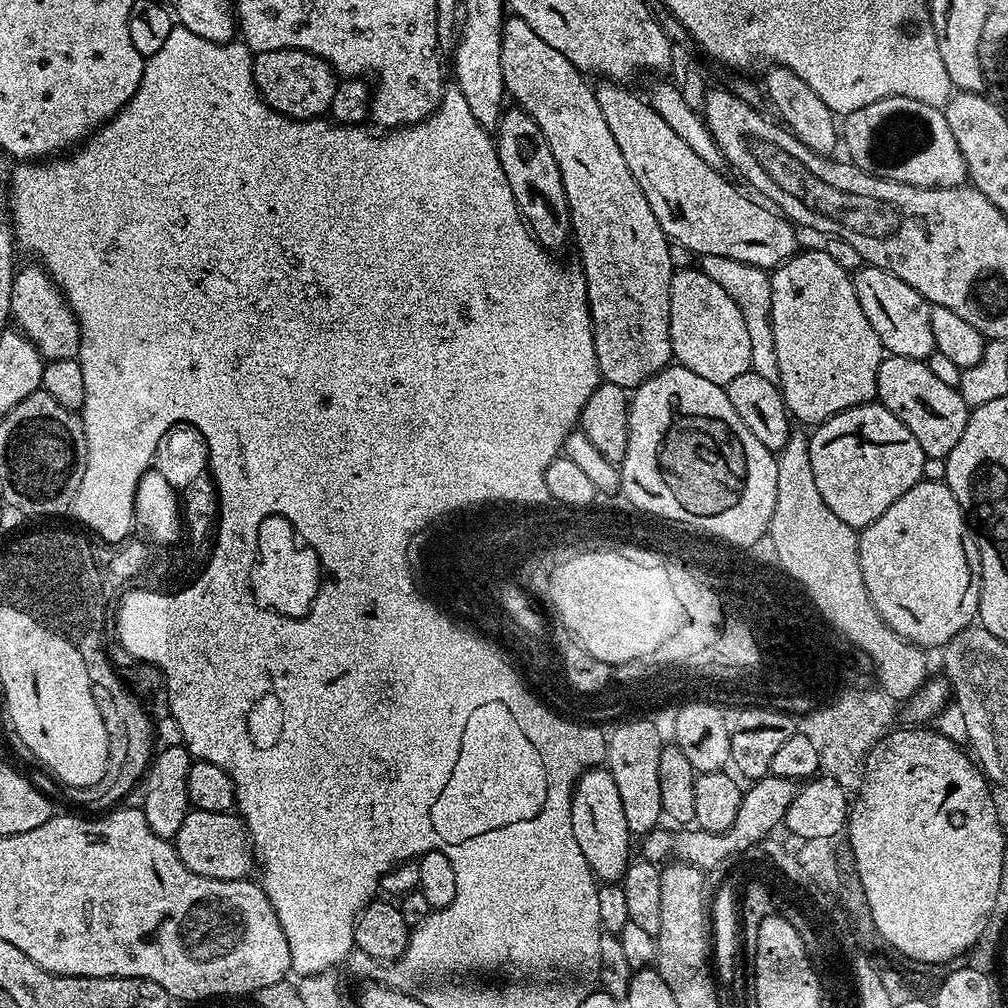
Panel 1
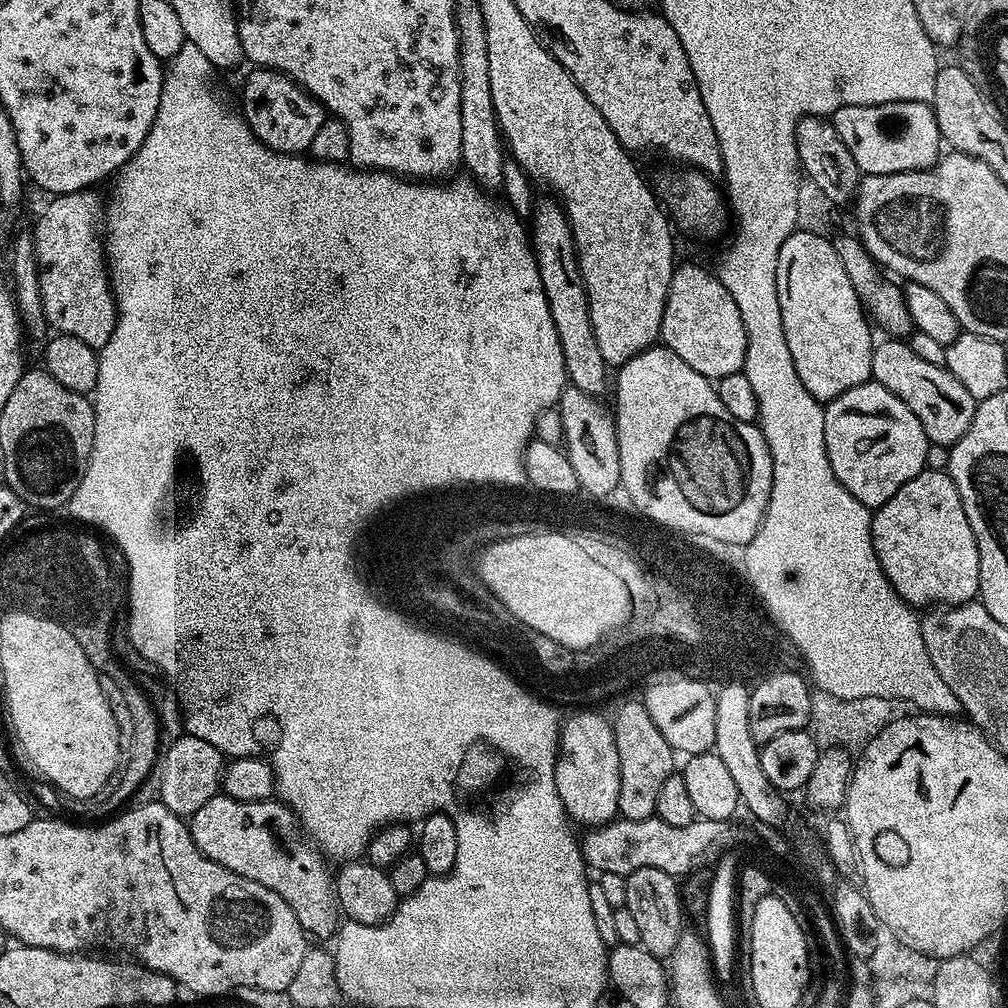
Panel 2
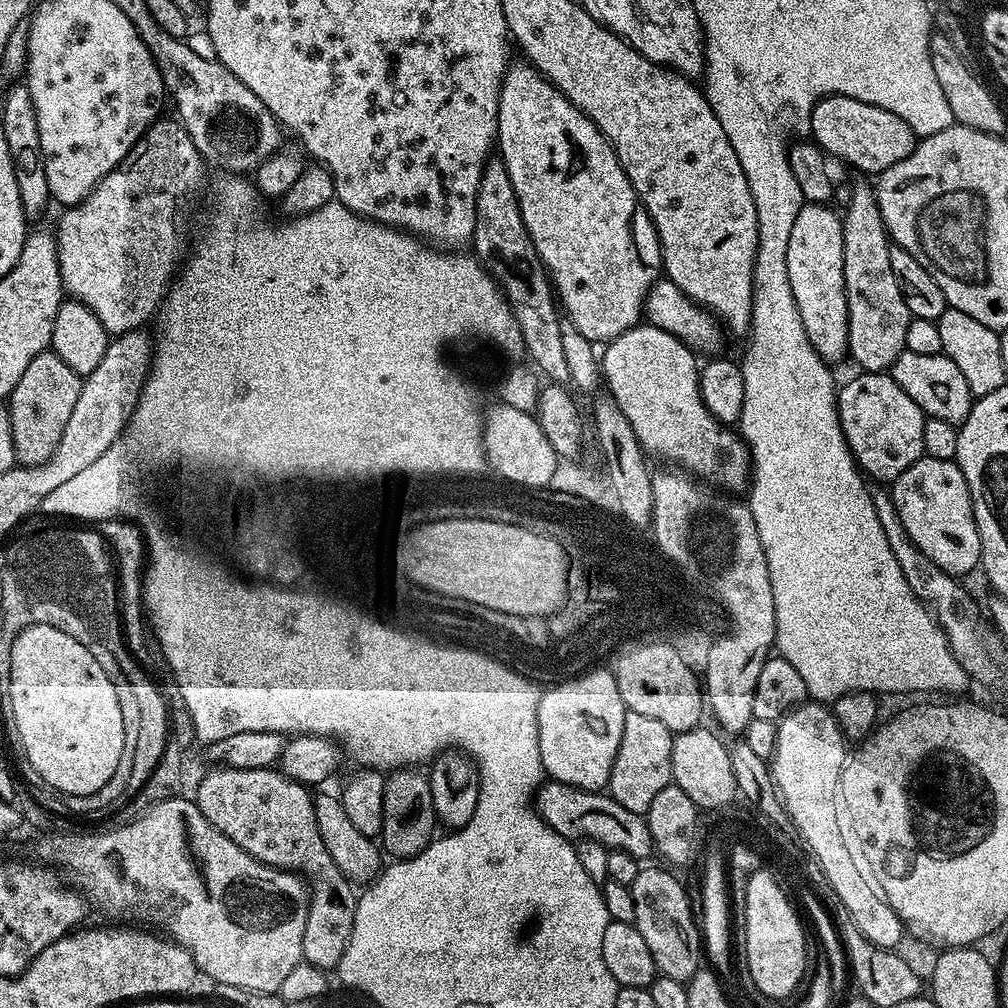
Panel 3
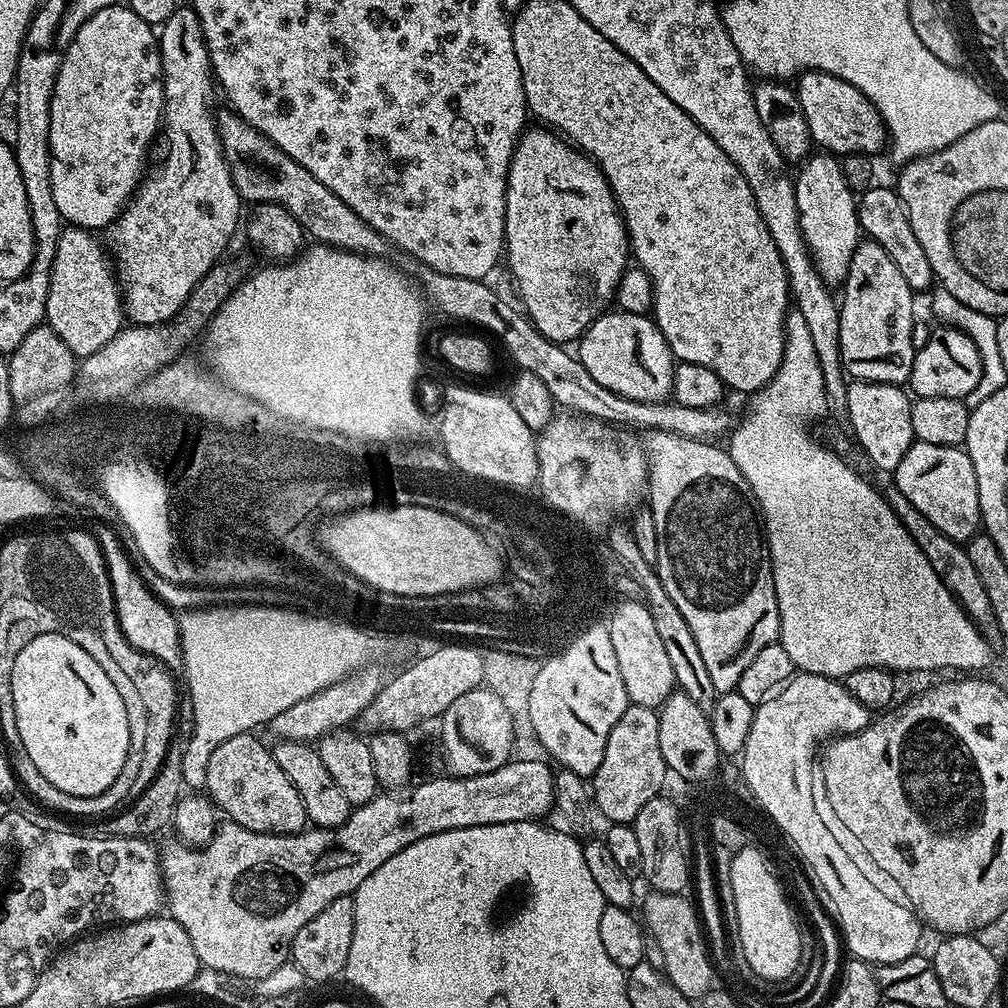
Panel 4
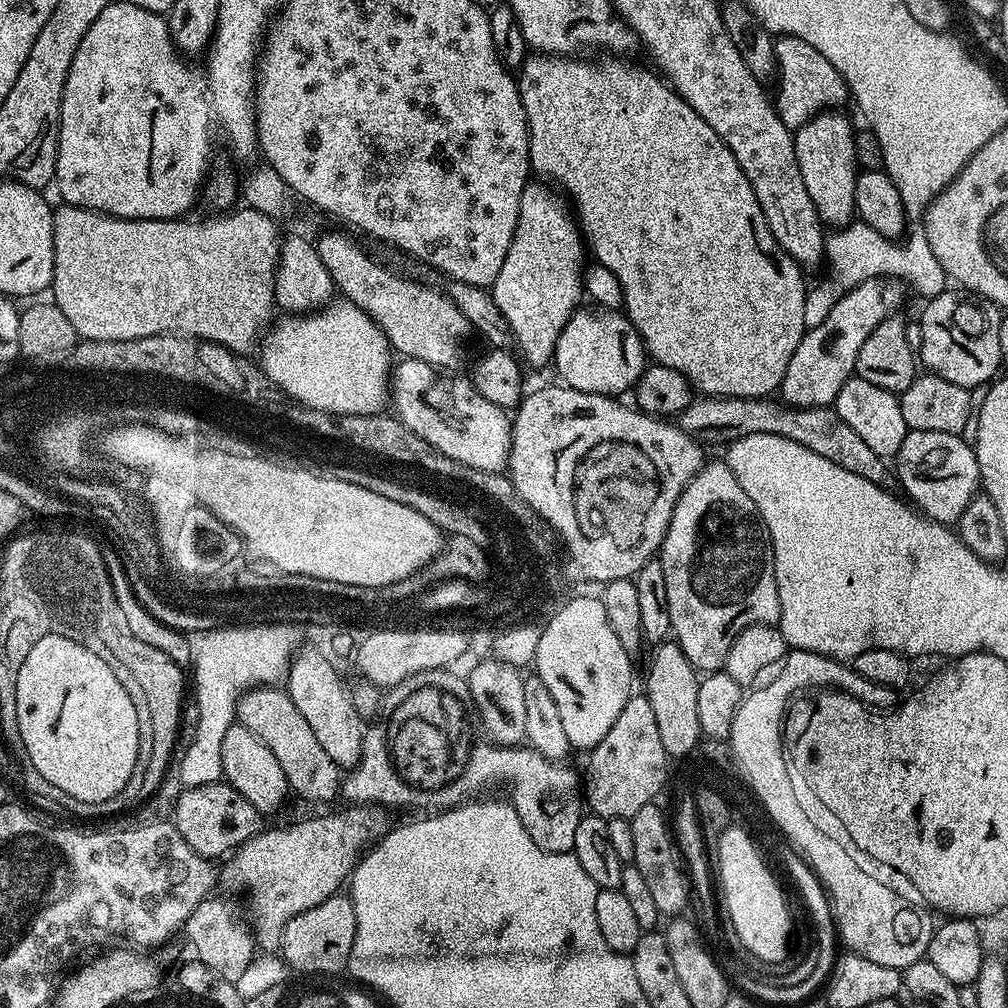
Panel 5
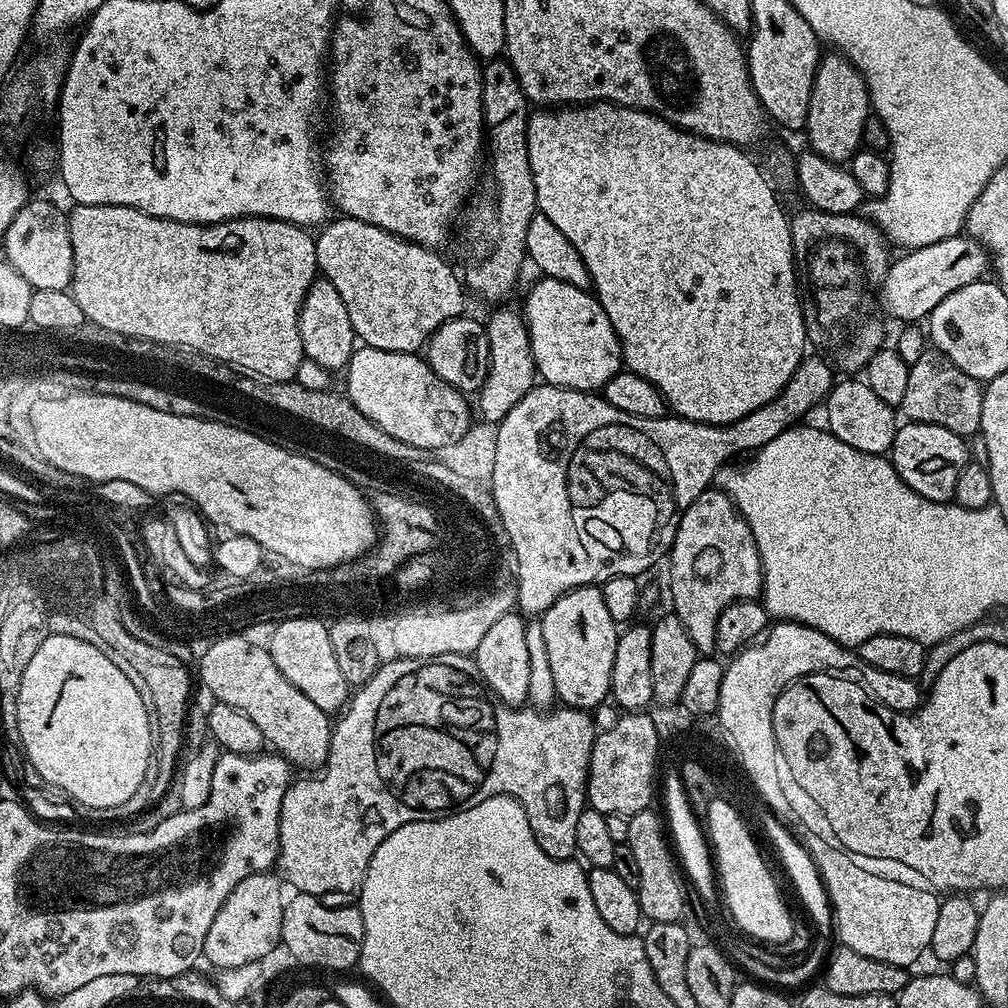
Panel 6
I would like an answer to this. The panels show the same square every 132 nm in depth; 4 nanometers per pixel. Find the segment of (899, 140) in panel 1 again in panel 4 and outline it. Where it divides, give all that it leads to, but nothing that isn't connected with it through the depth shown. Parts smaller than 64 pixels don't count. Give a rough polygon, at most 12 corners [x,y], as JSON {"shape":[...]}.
{"shape":[[834,74],[794,87],[813,145],[840,158],[885,151],[888,127]]}

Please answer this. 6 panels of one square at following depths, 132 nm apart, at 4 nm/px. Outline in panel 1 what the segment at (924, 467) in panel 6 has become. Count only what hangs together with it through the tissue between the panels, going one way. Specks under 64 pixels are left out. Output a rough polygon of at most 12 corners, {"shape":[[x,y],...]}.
{"shape":[[925,479],[859,533],[872,604],[940,650],[973,627],[980,547]]}

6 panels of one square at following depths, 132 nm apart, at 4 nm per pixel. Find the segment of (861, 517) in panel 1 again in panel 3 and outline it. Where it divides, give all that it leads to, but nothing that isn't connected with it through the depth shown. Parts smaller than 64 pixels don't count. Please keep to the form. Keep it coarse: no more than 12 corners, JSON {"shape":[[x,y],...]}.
{"shape":[[888,372],[838,392],[859,467],[897,480],[924,455],[924,411]]}

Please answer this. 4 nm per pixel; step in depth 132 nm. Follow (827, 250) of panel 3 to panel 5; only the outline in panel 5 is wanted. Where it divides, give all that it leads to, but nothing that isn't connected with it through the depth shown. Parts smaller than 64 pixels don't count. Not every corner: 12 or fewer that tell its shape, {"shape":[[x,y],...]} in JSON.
{"shape":[[836,110],[795,129],[798,170],[828,226],[856,216],[854,127]]}

